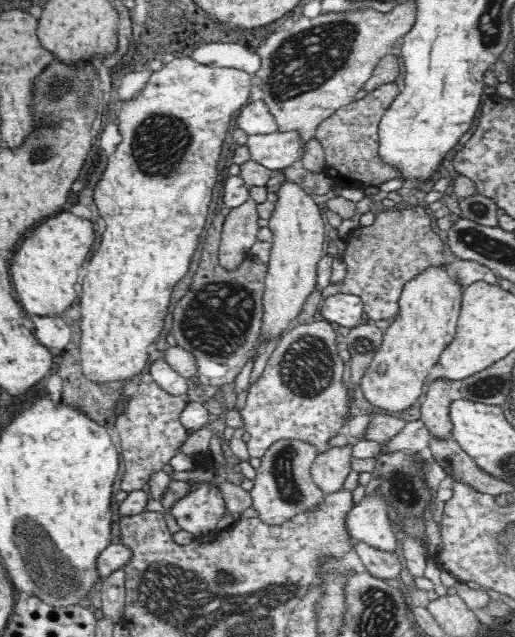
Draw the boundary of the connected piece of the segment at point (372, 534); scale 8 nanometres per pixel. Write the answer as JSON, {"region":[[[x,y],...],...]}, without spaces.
{"region":[[[374,476],[365,486],[364,498],[356,506],[352,507],[345,516],[344,529],[346,529],[346,533],[354,543],[361,542],[382,552],[394,552],[398,542],[396,542],[396,537],[392,533],[392,528],[396,525],[390,527],[390,522],[386,517],[387,504],[378,495],[378,483],[377,478]]]}

